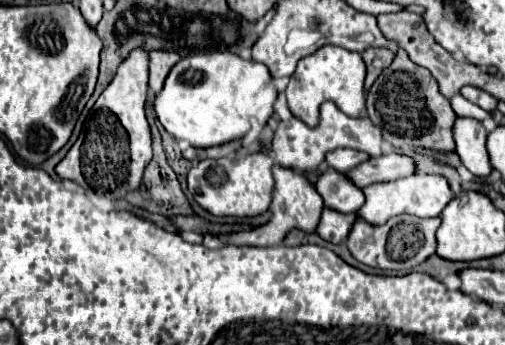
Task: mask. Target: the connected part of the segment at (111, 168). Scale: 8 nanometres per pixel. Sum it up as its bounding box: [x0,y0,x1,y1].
[56,50,180,200]

